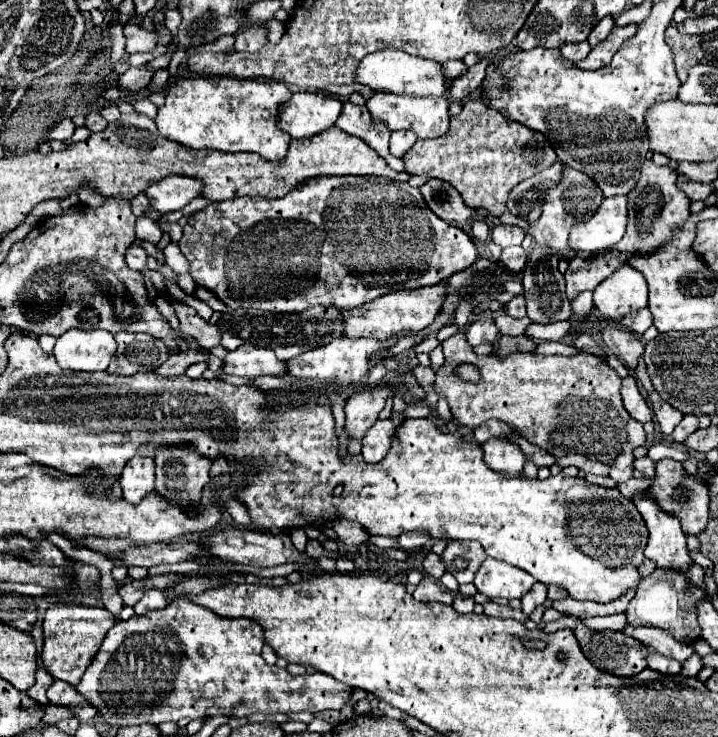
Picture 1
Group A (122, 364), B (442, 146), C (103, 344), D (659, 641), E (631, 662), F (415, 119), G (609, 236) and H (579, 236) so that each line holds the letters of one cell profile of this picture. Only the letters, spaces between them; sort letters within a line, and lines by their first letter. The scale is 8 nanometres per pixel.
A
B
C
D
E
F
G H

